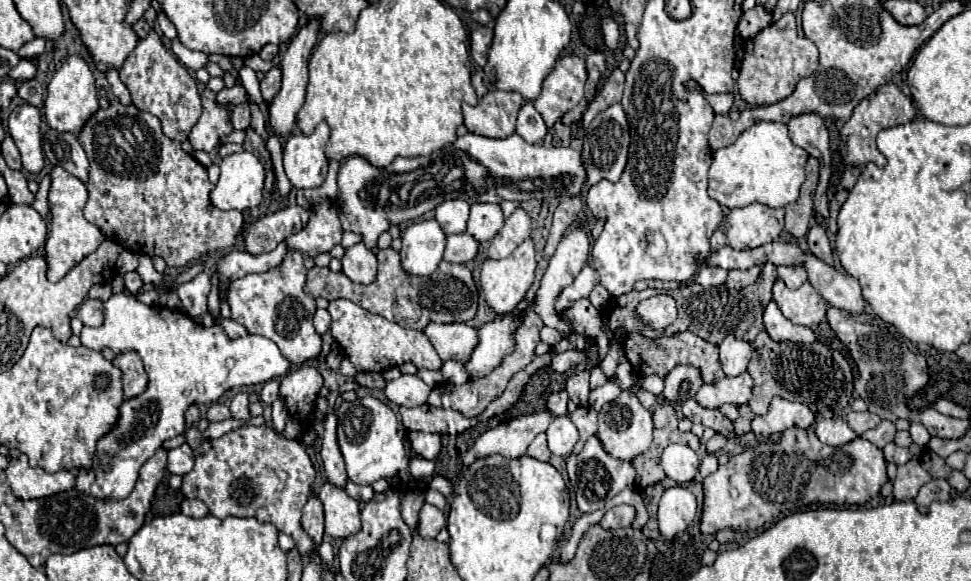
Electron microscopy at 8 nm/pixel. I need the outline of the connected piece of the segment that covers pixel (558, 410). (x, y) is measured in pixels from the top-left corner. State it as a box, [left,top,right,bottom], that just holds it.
[547,390,569,416]

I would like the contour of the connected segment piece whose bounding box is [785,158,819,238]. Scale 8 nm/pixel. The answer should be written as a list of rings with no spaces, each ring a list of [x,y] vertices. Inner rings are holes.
[[[809,158],[805,172],[807,180],[801,186],[799,200],[785,208],[785,230],[797,238],[805,236],[809,230],[809,220],[813,216],[813,194],[819,182],[819,162],[815,158]]]

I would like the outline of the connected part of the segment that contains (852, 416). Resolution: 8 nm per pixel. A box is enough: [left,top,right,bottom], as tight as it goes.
[847,412,881,434]

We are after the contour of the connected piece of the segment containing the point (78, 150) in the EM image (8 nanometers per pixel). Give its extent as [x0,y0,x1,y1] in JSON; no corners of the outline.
[45,130,89,182]

